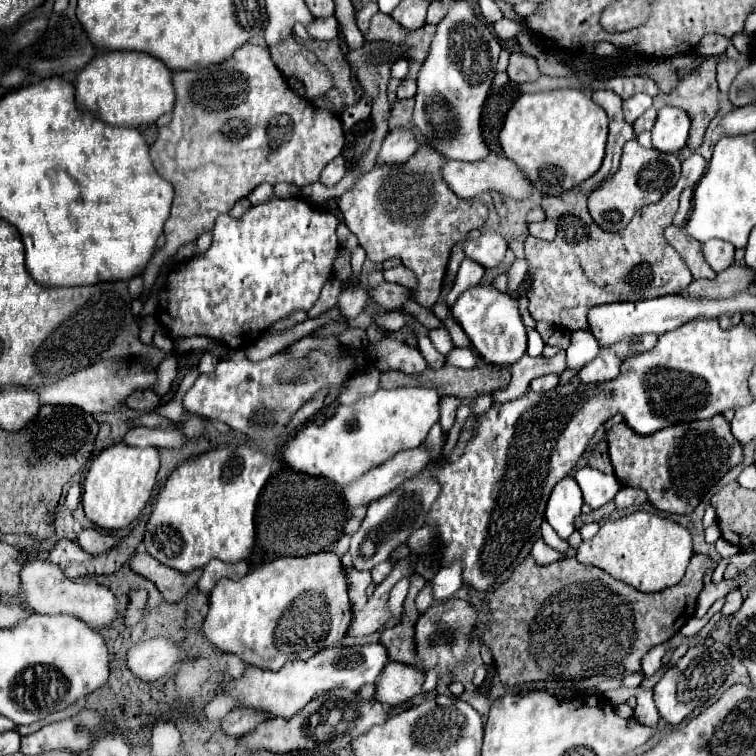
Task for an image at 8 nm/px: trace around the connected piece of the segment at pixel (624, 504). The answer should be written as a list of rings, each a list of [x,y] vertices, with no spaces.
[[[622,486],[620,492],[614,498],[618,508],[630,508],[630,506],[638,506],[648,502],[648,496],[642,488],[630,488],[630,486]]]

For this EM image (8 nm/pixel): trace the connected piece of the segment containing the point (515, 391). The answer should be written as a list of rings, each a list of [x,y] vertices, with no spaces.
[[[564,350],[558,352],[552,358],[544,358],[544,356],[532,358],[532,356],[524,354],[518,362],[512,364],[512,382],[510,382],[510,386],[506,390],[494,392],[492,394],[492,398],[494,398],[492,404],[504,404],[506,400],[520,398],[534,378],[544,376],[544,374],[560,374],[562,370],[566,370],[566,352]]]

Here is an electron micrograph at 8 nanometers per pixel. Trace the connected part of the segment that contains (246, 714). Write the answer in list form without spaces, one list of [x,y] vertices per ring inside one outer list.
[[[236,708],[222,720],[222,730],[230,736],[244,736],[252,732],[258,724],[268,720],[270,714],[266,710],[254,710],[254,708]]]

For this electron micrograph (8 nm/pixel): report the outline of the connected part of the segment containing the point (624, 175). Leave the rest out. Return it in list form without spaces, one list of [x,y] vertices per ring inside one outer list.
[[[630,140],[624,144],[618,172],[588,196],[590,216],[602,230],[618,232],[628,226],[638,208],[650,202],[658,202],[678,182],[678,176],[680,176],[680,160],[676,154],[648,150],[642,148],[636,140]]]

